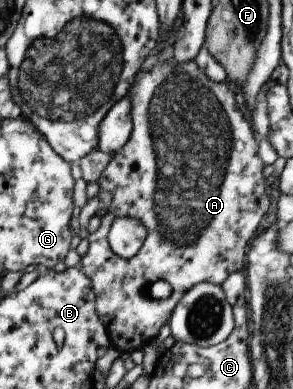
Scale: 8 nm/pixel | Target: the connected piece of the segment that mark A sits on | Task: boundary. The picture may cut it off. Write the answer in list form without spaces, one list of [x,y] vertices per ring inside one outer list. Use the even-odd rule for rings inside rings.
[[[173,55],[167,60],[158,62],[150,71],[137,75],[137,80],[130,93],[133,123],[131,136],[127,144],[124,144],[122,150],[112,155],[112,159],[109,161],[107,168],[105,168],[103,174],[101,174],[101,178],[98,180],[101,189],[103,188],[103,190],[109,190],[109,192],[111,192],[112,202],[107,213],[102,217],[99,228],[94,233],[89,234],[89,249],[80,262],[80,270],[91,279],[92,289],[96,294],[96,311],[108,332],[110,345],[117,348],[117,350],[125,356],[135,350],[143,349],[157,336],[157,334],[159,334],[161,326],[170,320],[173,309],[177,306],[183,294],[190,288],[205,281],[221,285],[224,280],[227,280],[227,277],[231,273],[245,268],[246,252],[247,248],[250,246],[250,240],[253,238],[253,234],[257,232],[259,222],[263,220],[263,215],[266,214],[267,210],[269,210],[269,206],[271,206],[269,197],[265,193],[265,185],[267,183],[263,175],[263,168],[265,168],[265,165],[263,161],[261,161],[259,155],[257,155],[258,142],[255,138],[256,133],[252,124],[245,119],[245,116],[239,111],[239,108],[237,108],[237,100],[235,100],[234,93],[233,90],[230,90],[227,83],[212,81],[199,68],[199,65],[195,61],[180,63],[174,59]],[[117,217],[136,218],[147,228],[148,235],[141,250],[130,259],[117,256],[108,243],[108,234],[112,222]],[[157,280],[164,280],[171,285],[172,291],[169,298],[165,298],[165,300],[153,300],[153,298],[149,296],[149,288],[151,288],[151,284],[157,282]]]

